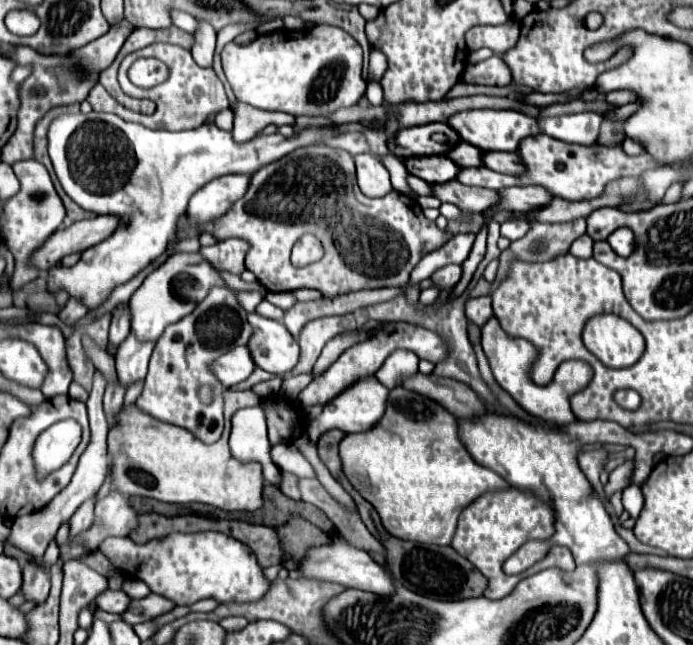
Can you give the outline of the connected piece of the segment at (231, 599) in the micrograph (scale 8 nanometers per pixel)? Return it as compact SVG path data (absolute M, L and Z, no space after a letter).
M172 533L160 541L150 541L146 545L132 543L130 537L108 537L100 545L124 573L130 571L134 577L142 579L152 593L172 599L178 605L192 605L200 599L216 599L220 603L252 603L260 601L270 589L270 581L264 577L264 567L258 565L256 555L240 541L216 533Z

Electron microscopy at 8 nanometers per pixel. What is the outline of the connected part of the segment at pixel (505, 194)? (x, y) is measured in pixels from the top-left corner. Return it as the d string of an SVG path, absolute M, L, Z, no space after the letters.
M508 187L500 191L500 205L494 209L488 209L484 213L484 217L488 219L492 213L500 211L500 209L508 209L508 211L536 211L546 207L550 201L554 199L552 193L548 193L542 187Z

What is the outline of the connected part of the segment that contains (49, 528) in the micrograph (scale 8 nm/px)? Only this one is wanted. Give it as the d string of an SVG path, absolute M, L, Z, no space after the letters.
M96 371L94 387L92 387L92 393L90 393L90 397L86 401L88 417L90 417L90 443L88 443L86 451L82 453L82 457L78 461L78 467L76 467L74 472L74 477L68 483L68 487L65 487L56 495L52 499L52 503L42 513L32 513L32 515L16 517L14 523L12 523L12 533L8 537L8 543L14 545L14 547L18 547L24 553L30 553L34 557L42 557L44 551L46 551L46 547L48 547L48 543L50 543L50 539L56 535L58 527L62 525L62 521L73 515L84 501L97 494L102 481L104 481L104 477L106 477L106 469L108 469L108 445L106 445L108 425L106 425L106 417L104 417L104 411L102 411L104 387L106 387L106 381Z

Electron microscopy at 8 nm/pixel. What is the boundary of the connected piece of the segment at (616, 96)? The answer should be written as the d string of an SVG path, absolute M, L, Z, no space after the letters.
M622 90L610 92L605 95L605 99L608 103L617 106L623 106L625 104L634 102L637 100L637 95L633 91Z

